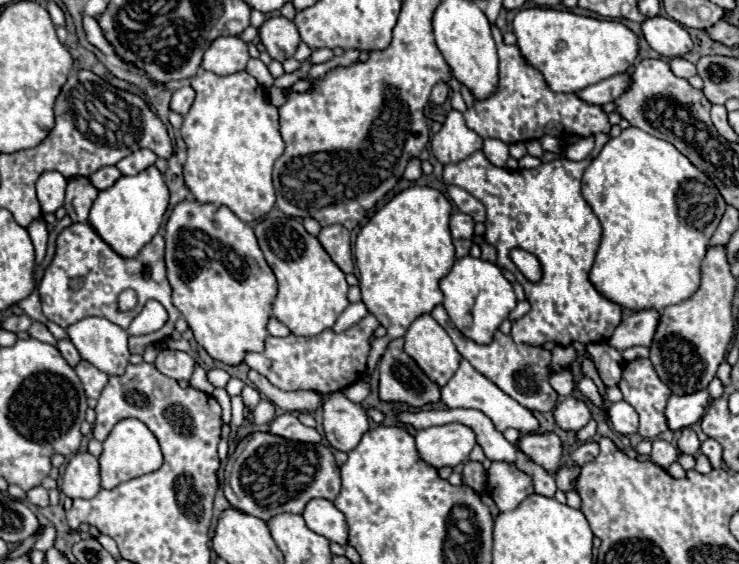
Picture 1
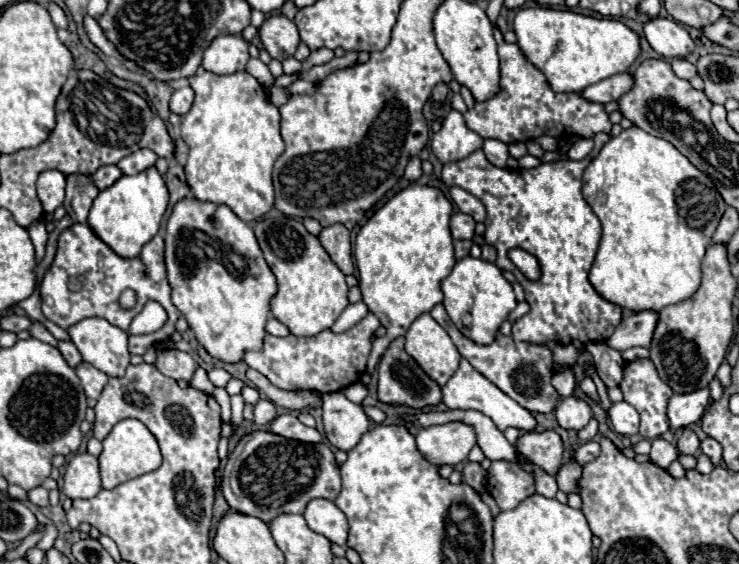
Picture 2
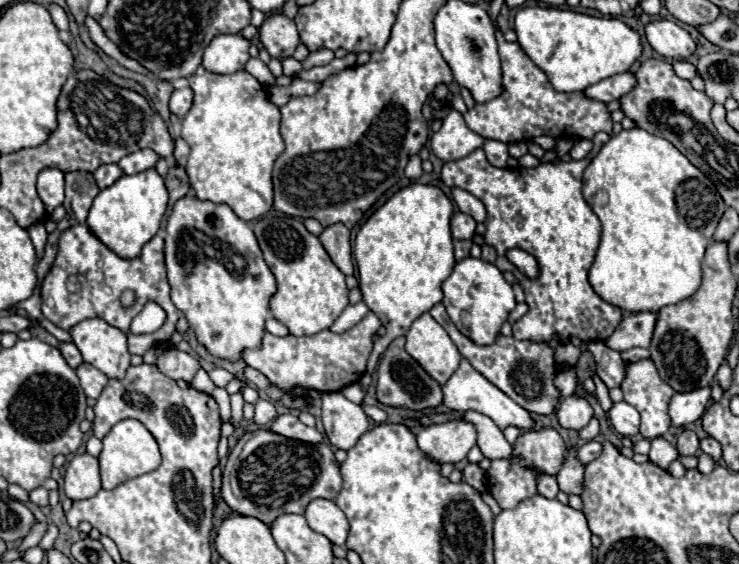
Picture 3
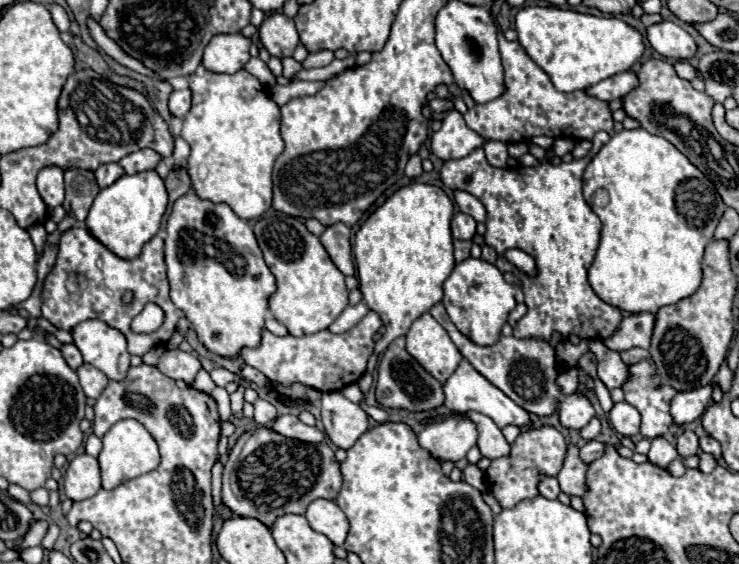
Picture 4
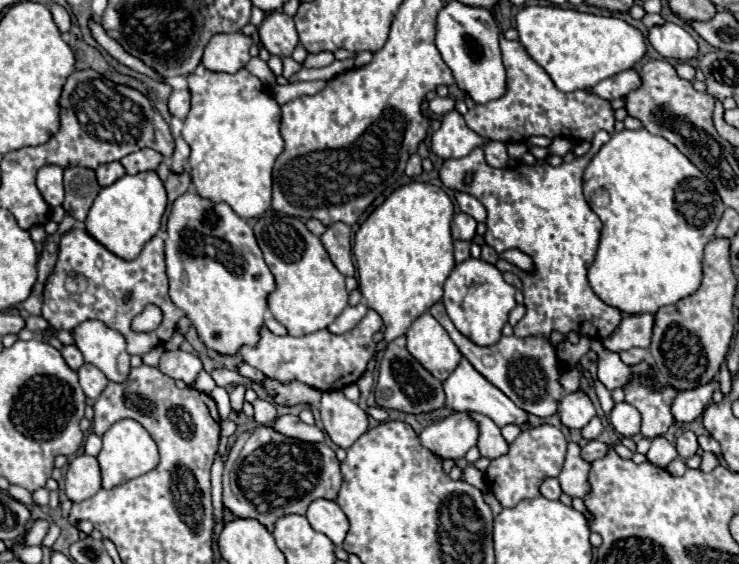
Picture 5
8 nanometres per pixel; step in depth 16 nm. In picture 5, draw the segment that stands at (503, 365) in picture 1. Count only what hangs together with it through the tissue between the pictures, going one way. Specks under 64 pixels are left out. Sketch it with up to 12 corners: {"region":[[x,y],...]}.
{"region":[[428,310],[460,354],[516,406],[548,418],[564,396],[546,338],[478,346]]}

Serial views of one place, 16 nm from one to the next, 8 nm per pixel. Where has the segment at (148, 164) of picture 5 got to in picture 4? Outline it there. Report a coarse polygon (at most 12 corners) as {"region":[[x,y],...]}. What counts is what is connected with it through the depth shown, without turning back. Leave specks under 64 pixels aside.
{"region":[[142,148],[120,160],[126,174],[156,168],[160,156]]}

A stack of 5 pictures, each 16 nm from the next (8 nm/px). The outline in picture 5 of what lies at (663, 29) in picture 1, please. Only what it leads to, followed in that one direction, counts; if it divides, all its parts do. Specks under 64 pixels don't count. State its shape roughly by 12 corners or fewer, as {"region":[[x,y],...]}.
{"region":[[674,22],[648,28],[664,58],[688,62],[696,40]]}

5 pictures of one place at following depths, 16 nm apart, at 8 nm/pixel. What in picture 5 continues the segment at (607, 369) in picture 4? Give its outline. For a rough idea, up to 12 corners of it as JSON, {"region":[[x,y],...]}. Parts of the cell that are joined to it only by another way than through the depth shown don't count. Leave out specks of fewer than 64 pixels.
{"region":[[592,340],[598,356],[598,380],[608,388],[622,388],[632,376],[616,352]]}

